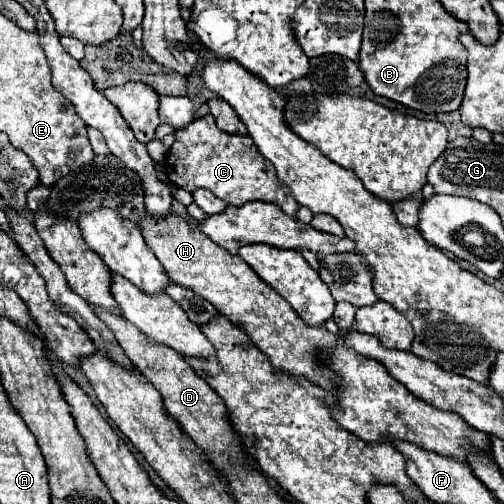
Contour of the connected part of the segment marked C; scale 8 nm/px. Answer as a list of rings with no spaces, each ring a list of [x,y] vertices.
[[[211,115],[197,119],[191,123],[191,127],[175,131],[175,143],[169,149],[165,173],[175,187],[181,187],[189,193],[195,189],[209,189],[229,205],[269,201],[279,205],[287,215],[295,215],[299,209],[299,203],[293,199],[291,191],[287,191],[287,187],[275,179],[271,163],[267,163],[267,159],[255,151],[253,139],[249,135],[229,135],[219,131]]]

